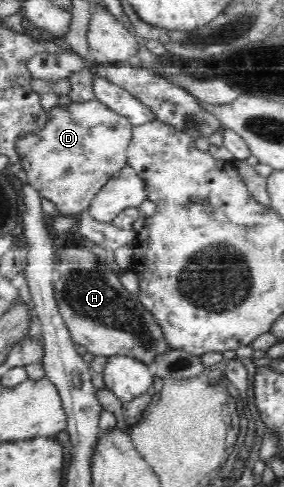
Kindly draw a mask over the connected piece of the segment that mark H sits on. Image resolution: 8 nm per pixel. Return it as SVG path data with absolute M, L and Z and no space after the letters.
M61 244L57 251L54 284L59 312L66 322L72 339L86 347L89 357L94 355L107 358L125 356L149 366L172 349L158 317L142 303L137 294L130 293L123 286L120 277L113 275L109 266L100 264L87 249L73 244Z

